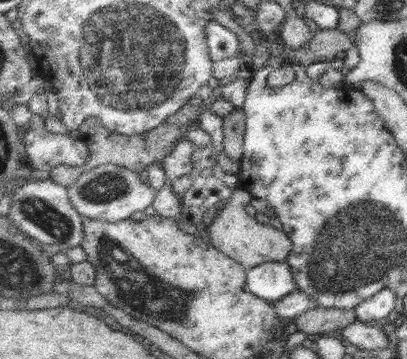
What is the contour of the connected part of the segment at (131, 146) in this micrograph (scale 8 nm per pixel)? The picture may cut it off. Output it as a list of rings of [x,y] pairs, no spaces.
[[[195,95],[184,107],[181,107],[174,115],[171,116],[162,126],[145,132],[144,134],[135,134],[132,136],[123,134],[114,134],[104,127],[100,120],[89,118],[85,124],[80,127],[80,139],[84,139],[91,148],[91,158],[89,159],[87,169],[94,169],[99,165],[108,163],[117,163],[119,166],[126,166],[130,169],[142,173],[151,163],[160,163],[162,165],[163,157],[170,155],[178,139],[188,131],[190,126],[200,128],[200,115],[202,115],[202,105],[204,101]]]

